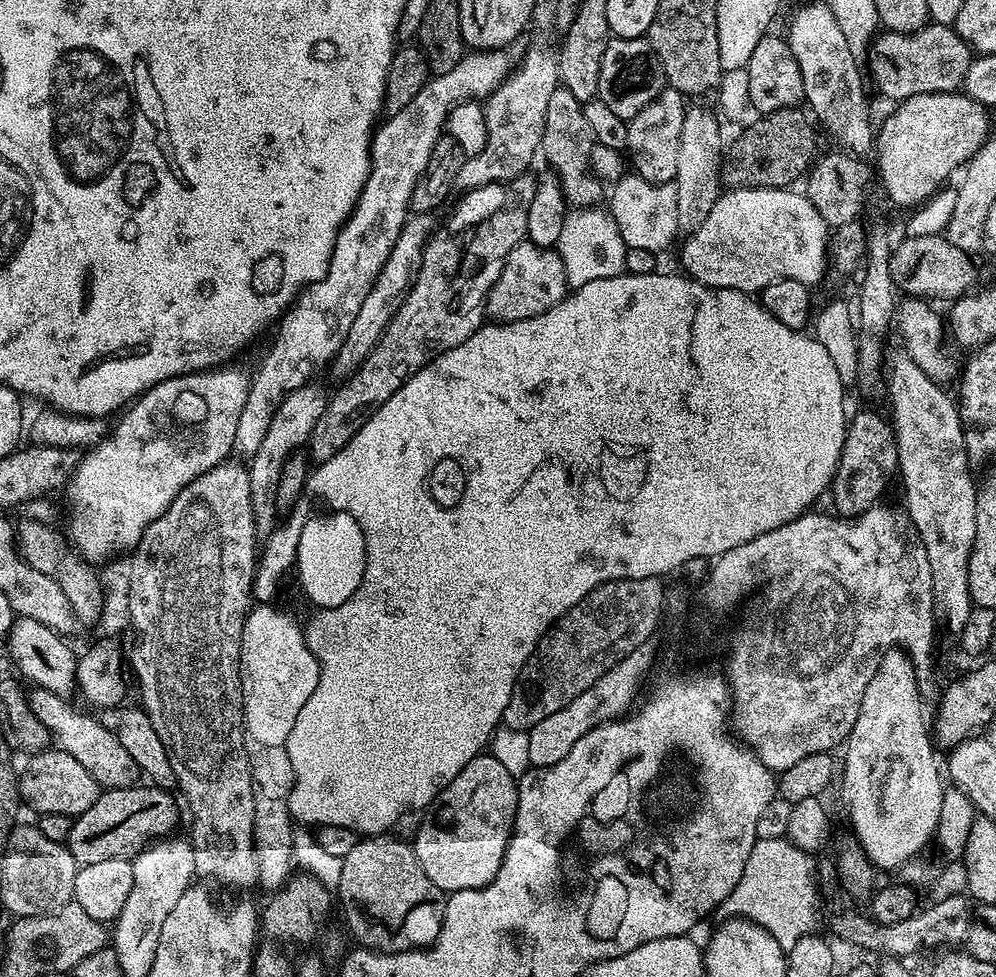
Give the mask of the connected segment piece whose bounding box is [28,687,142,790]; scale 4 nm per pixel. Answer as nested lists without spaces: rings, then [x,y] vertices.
[[[33,687],[28,692],[30,710],[34,710],[38,720],[48,728],[51,739],[58,743],[59,751],[70,754],[78,758],[90,773],[90,778],[94,778],[101,789],[109,788],[130,788],[137,783],[136,779],[141,779],[140,767],[134,762],[130,750],[102,726],[102,722],[95,715],[86,716],[82,712],[71,708],[69,701],[63,696],[53,694],[51,690]]]

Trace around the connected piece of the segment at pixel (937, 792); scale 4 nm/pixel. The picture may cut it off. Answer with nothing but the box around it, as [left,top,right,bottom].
[839,652,946,870]

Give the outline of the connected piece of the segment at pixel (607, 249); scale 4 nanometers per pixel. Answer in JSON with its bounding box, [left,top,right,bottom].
[555,207,626,290]

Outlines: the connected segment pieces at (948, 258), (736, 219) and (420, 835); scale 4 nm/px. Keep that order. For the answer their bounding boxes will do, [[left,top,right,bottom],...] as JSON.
[[889,235,977,302],[680,188,830,294],[414,754,519,894]]

